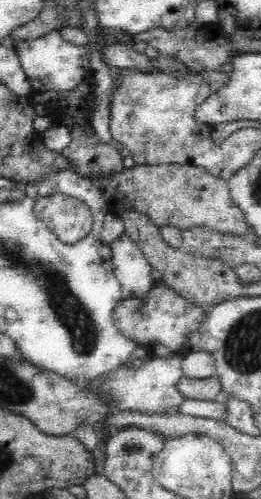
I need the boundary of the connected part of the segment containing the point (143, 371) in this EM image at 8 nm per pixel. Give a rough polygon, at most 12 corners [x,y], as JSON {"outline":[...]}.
{"outline":[[183,355],[100,375],[119,411],[178,414]]}

